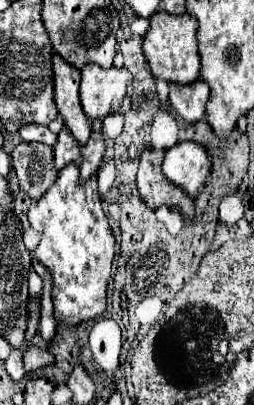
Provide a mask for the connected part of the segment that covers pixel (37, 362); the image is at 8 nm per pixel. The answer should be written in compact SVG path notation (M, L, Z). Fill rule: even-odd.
M31 347L25 351L23 355L23 365L25 365L25 371L31 373L35 369L41 369L41 367L47 367L55 361L55 357L51 355L51 351L47 349L39 349L39 347Z

